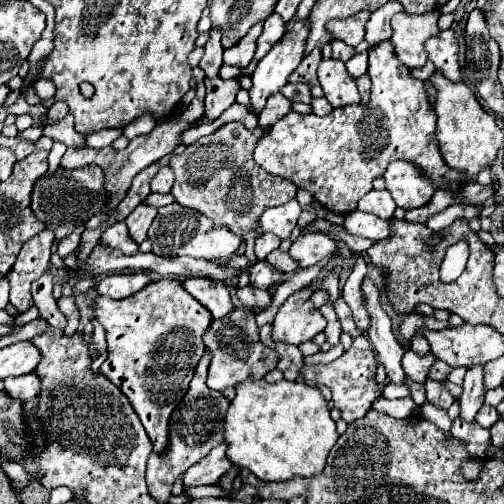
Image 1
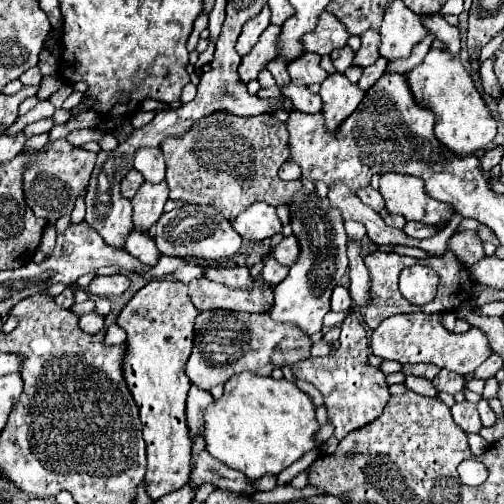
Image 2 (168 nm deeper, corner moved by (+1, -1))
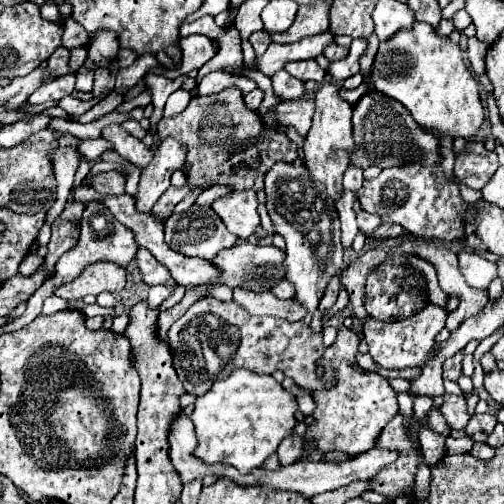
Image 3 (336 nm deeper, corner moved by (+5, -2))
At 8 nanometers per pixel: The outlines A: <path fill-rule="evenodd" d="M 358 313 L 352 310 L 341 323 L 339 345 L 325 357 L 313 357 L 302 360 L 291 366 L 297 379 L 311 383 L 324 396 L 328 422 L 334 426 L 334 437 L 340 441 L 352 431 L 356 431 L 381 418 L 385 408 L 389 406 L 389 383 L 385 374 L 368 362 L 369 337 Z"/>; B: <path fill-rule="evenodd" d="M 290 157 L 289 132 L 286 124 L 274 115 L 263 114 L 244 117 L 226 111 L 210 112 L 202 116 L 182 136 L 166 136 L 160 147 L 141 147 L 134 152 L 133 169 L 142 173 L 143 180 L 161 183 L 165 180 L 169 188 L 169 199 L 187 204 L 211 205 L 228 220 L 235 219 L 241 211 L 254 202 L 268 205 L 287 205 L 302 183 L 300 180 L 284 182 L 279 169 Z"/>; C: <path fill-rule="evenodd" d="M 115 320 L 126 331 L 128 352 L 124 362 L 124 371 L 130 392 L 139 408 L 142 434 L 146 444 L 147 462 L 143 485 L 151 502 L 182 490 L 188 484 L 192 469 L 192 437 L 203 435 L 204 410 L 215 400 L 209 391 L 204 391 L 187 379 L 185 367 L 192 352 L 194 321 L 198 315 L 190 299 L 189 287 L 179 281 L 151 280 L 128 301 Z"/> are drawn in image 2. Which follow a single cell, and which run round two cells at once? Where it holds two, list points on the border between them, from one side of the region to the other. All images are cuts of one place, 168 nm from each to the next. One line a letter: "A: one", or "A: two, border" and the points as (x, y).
A: one
B: two, border (159, 147), (166, 168), (165, 179)
C: two, border (191, 384), (187, 393), (185, 414), (186, 426), (192, 436)

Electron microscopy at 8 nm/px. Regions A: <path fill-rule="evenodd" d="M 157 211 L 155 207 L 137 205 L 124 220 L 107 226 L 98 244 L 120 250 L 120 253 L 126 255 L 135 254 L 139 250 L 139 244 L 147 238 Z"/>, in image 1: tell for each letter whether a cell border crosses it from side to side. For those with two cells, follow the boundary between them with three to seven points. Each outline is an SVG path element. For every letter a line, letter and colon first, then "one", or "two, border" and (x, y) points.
A: two, border (124, 220), (129, 236), (138, 245)

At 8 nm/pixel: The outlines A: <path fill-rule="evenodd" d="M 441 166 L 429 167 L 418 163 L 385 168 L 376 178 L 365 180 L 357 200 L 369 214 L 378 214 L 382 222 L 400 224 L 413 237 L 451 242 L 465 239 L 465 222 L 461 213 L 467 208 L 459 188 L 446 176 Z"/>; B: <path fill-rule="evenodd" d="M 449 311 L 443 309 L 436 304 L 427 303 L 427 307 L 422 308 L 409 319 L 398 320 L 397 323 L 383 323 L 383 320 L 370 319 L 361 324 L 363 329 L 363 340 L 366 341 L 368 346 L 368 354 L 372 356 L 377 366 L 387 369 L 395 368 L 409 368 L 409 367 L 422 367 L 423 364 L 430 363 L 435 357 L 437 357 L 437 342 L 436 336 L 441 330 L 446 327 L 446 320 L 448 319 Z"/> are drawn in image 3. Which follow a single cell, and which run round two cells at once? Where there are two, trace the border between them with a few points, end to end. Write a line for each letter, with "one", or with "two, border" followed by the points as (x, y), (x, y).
A: one
B: one

